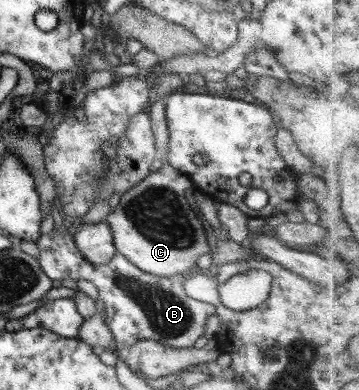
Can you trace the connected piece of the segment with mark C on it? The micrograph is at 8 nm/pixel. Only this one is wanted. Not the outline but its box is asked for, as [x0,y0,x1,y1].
[105,95,210,279]

